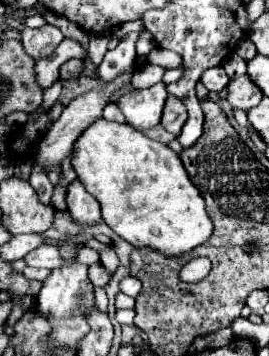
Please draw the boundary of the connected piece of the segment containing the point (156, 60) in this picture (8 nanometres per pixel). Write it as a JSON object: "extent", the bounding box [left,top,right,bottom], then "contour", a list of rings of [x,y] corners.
{"extent":[149,47,181,69],"contour":[[[153,47],[149,53],[149,63],[153,65],[161,65],[165,69],[173,69],[181,63],[181,57],[169,49],[161,49],[161,47]]]}

